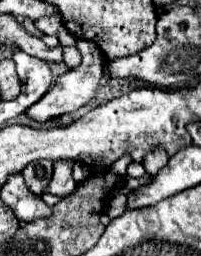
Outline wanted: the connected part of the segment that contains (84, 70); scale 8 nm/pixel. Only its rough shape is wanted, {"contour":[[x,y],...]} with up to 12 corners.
{"contour":[[78,39],[82,63],[26,109],[34,121],[74,113],[98,89],[103,54]]}

